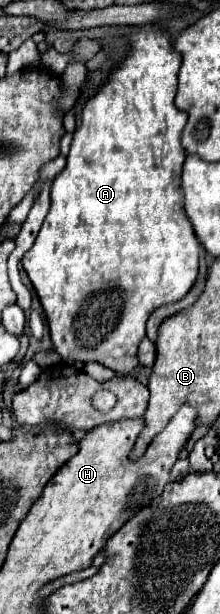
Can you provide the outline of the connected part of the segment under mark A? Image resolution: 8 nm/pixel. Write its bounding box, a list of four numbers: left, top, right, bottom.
[23,27,199,375]

